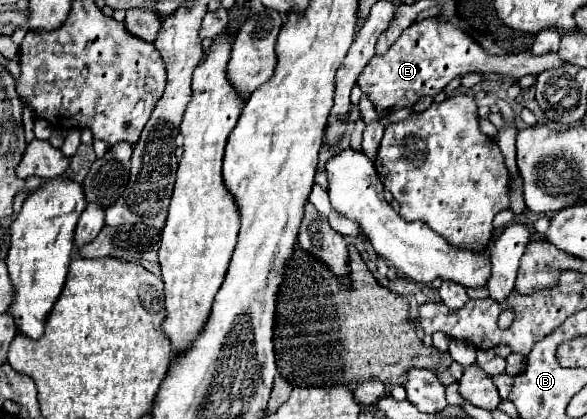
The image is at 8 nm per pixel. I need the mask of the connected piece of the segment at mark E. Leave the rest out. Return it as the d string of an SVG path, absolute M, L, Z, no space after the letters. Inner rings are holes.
M427 17L407 27L385 55L375 55L361 71L357 83L361 85L363 93L369 95L375 109L385 111L385 109L413 107L425 95L435 97L439 91L445 89L445 85L451 79L463 77L465 73L471 71L507 73L513 75L515 79L521 79L523 75L539 75L541 71L559 65L563 65L563 61L555 53L547 53L539 57L531 53L489 55L479 47L479 43L473 37L469 37L461 29L453 27L447 21L441 21L441 17Z

